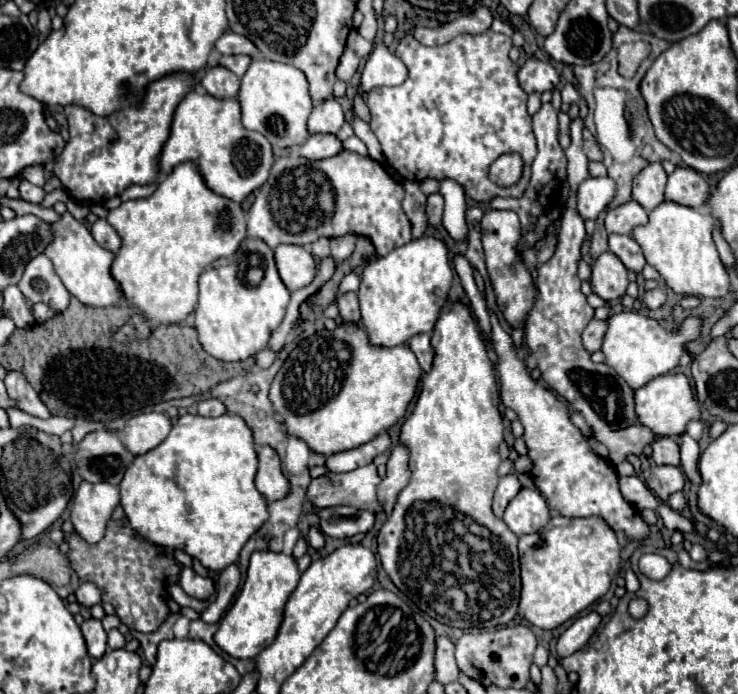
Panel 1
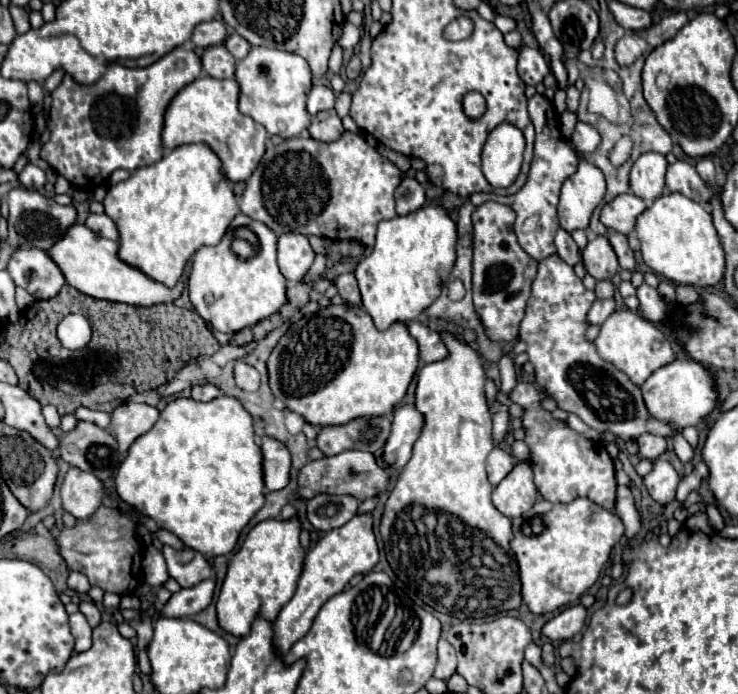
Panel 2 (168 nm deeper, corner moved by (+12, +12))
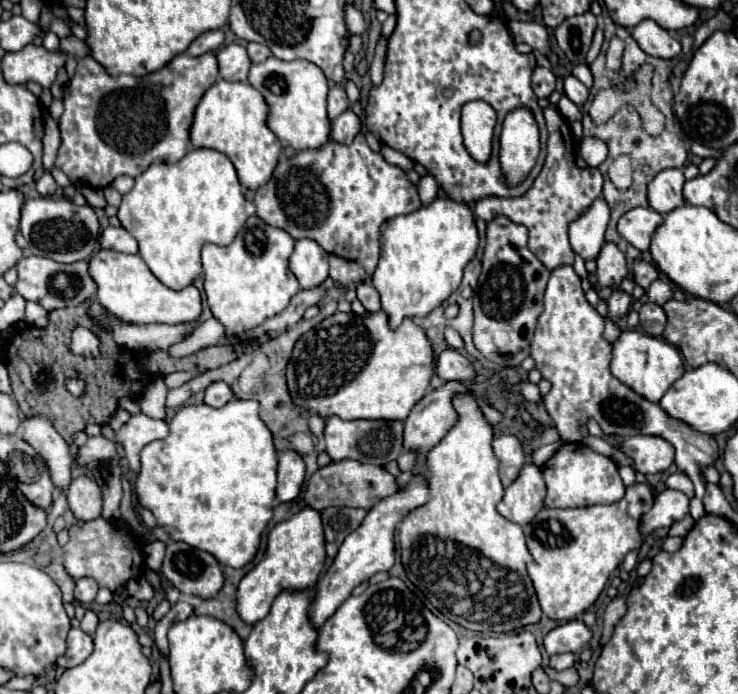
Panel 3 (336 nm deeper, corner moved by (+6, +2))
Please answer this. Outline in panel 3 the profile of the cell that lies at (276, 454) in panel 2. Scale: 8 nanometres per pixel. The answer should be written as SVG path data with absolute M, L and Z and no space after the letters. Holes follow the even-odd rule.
M284 450L278 454L278 488L276 502L290 502L300 494L304 482L304 460L294 450Z

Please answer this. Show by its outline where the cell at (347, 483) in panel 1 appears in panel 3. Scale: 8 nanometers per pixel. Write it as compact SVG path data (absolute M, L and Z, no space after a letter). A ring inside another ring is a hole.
M340 460L312 474L304 492L304 500L310 508L318 512L322 512L328 506L354 506L354 508L370 510L376 502L396 492L398 492L396 478L386 468L376 464L364 464L358 460Z

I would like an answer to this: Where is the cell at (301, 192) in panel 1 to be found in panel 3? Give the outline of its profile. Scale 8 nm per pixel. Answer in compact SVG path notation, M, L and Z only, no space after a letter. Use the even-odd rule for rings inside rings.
M358 134L350 146L328 142L290 158L282 156L272 178L256 190L254 206L254 216L266 224L288 232L294 240L310 238L326 252L354 260L372 274L380 258L382 222L410 214L422 204L406 172L372 152L364 134Z

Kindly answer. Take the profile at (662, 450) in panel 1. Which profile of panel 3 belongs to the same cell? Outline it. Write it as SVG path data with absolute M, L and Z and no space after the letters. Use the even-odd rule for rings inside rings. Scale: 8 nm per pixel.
M660 436L616 438L620 450L634 460L634 470L642 474L664 472L674 462L674 446Z

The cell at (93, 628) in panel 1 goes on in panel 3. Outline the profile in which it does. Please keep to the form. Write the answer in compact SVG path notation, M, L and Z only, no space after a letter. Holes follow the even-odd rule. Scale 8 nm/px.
M72 628L68 634L68 652L58 658L58 666L62 668L74 668L82 664L94 650L94 640L90 634L86 634L80 628Z

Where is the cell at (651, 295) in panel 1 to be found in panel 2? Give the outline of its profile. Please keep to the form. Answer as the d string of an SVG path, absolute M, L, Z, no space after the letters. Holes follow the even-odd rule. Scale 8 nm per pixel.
M642 284L638 288L638 300L640 300L640 312L646 320L660 324L664 320L666 314L666 302L660 298L660 294L656 292L656 288L650 288L648 284Z

